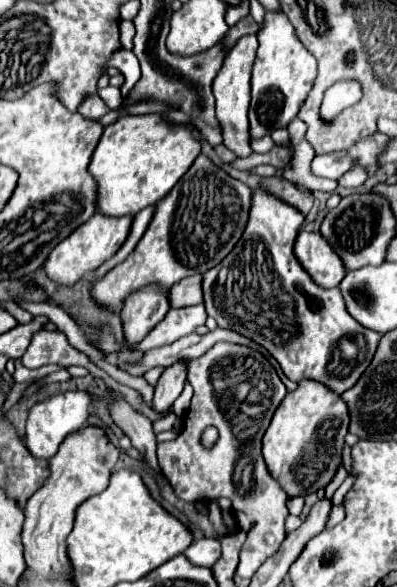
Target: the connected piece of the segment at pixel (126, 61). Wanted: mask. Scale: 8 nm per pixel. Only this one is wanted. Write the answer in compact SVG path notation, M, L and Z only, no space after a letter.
M121 48L115 52L111 60L105 64L105 71L107 68L117 68L124 76L125 82L120 88L123 101L127 99L129 91L141 77L140 64L137 57L131 50Z

